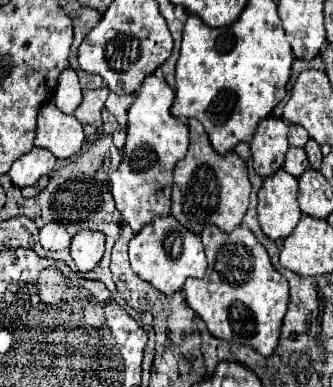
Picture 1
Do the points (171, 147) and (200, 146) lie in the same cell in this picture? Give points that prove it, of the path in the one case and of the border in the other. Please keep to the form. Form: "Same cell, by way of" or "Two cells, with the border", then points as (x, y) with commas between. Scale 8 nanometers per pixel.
Two cells, with the border (170, 215), (171, 190), (173, 185), (172, 171), (175, 167), (175, 164), (179, 162), (179, 160), (185, 158), (190, 144), (189, 129), (185, 120)

